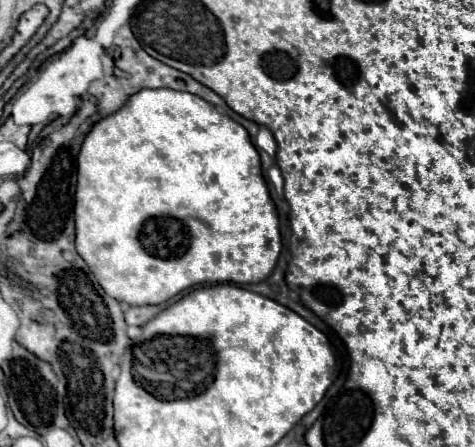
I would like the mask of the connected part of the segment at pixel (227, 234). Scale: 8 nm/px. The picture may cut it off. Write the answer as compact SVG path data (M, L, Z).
M145 88L127 98L127 102L113 112L111 116L99 120L91 132L85 136L79 156L79 182L75 192L75 246L77 254L87 262L101 288L115 300L131 304L131 306L147 306L147 304L163 304L177 296L179 292L197 286L197 284L257 284L263 282L275 268L277 256L281 252L281 234L279 234L279 218L275 204L269 196L267 182L261 172L259 152L253 146L249 132L229 116L215 110L213 104L203 98L177 92L171 88Z

